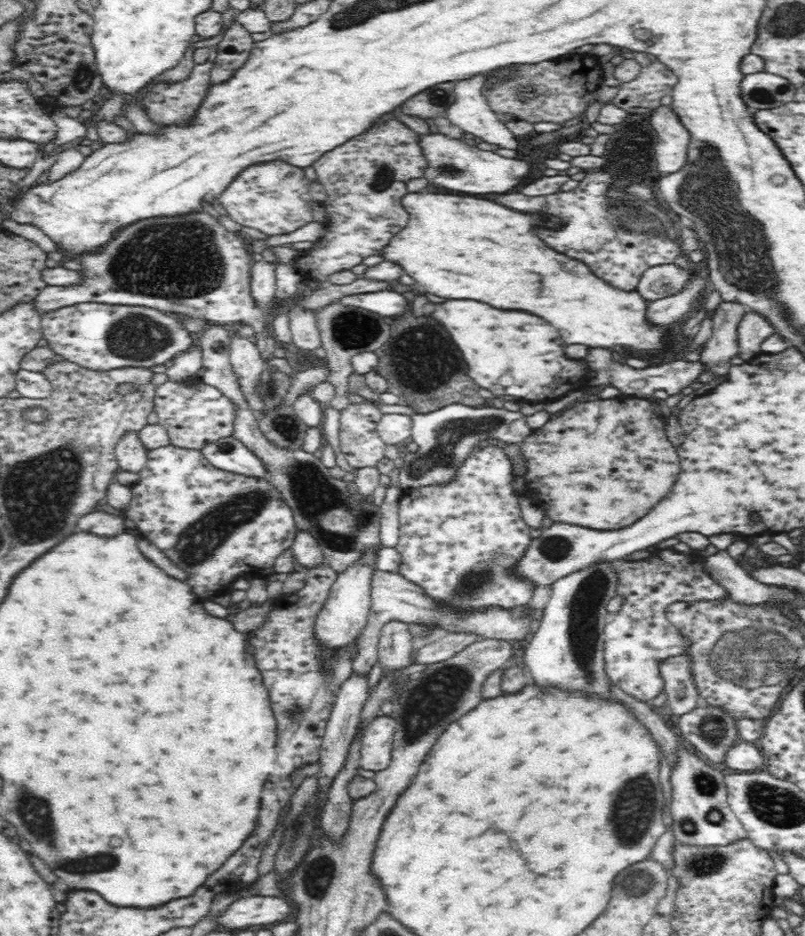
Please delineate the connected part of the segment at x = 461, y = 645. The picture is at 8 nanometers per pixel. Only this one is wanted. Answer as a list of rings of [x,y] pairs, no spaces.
[[[456,631],[438,635],[432,642],[426,643],[416,653],[418,663],[434,664],[452,658],[473,642],[482,640],[482,634],[476,631]]]

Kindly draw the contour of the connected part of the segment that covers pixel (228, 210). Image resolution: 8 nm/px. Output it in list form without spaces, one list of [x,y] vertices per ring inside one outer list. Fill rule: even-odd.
[[[258,164],[242,172],[242,176],[238,176],[238,180],[234,180],[234,184],[230,184],[226,192],[222,192],[222,196],[218,198],[219,209],[230,222],[236,222],[244,228],[260,230],[268,234],[268,237],[290,234],[312,222],[311,183],[304,176],[302,168],[290,168],[286,164]]]

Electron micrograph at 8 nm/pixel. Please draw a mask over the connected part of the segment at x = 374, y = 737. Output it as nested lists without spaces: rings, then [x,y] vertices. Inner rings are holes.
[[[394,716],[378,717],[370,724],[360,750],[360,764],[364,770],[377,773],[386,768],[396,727]]]

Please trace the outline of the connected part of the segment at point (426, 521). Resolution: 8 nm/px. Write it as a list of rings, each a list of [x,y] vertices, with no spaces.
[[[489,442],[486,446],[482,446],[482,448],[474,446],[473,449],[470,449],[466,453],[465,457],[458,464],[458,468],[445,481],[401,489],[401,495],[398,499],[398,540],[393,546],[399,554],[399,563],[395,568],[395,573],[413,584],[413,586],[417,586],[421,590],[421,594],[430,603],[434,603],[438,609],[449,610],[457,618],[464,618],[468,614],[484,614],[484,612],[490,612],[490,610],[506,611],[518,606],[526,606],[534,598],[534,592],[538,588],[536,581],[518,573],[518,562],[524,558],[526,550],[532,544],[533,538],[530,536],[530,530],[532,528],[520,517],[522,516],[520,498],[518,498],[520,494],[518,494],[518,489],[514,487],[514,478],[516,476],[514,475],[514,464],[512,464],[512,460],[504,452],[504,447],[492,442]]]

